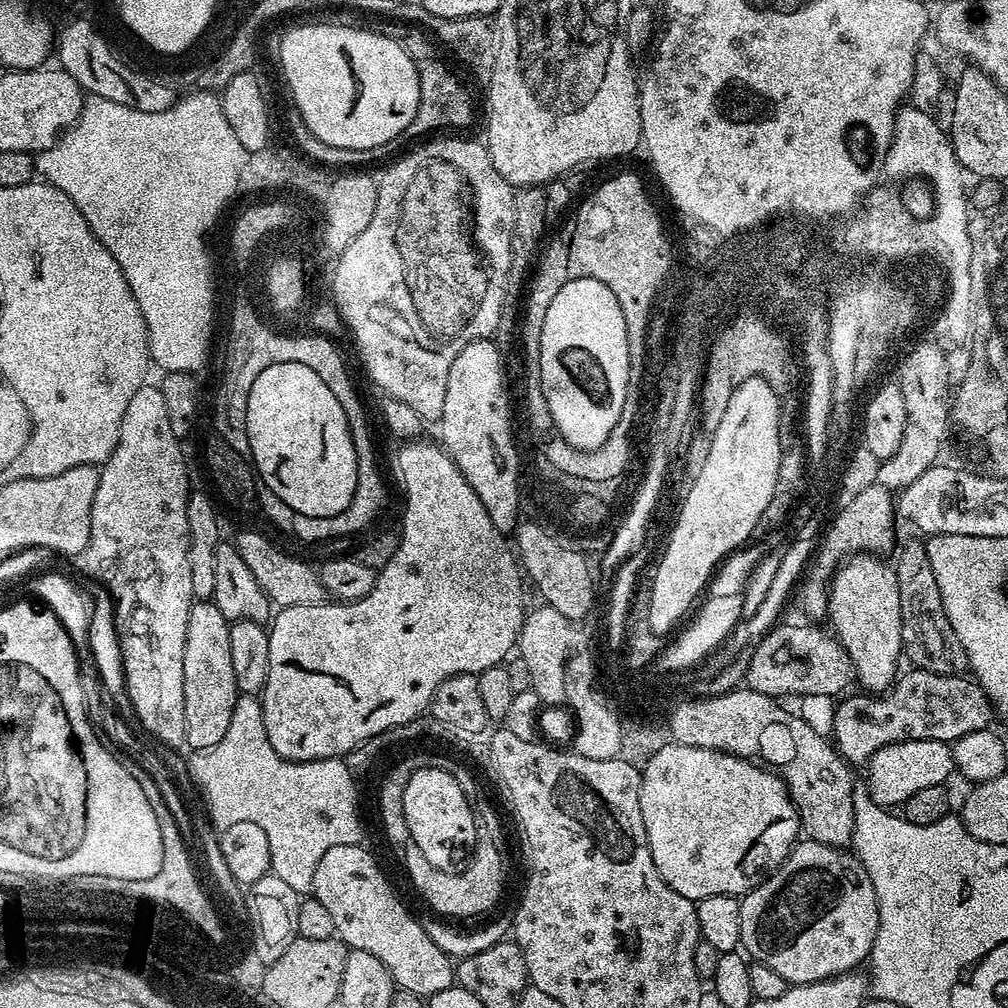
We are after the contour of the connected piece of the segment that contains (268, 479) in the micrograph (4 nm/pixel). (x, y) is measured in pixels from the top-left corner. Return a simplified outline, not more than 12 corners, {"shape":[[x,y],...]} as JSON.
{"shape":[[302,362],[266,366],[246,402],[266,488],[307,516],[354,498],[352,435]]}

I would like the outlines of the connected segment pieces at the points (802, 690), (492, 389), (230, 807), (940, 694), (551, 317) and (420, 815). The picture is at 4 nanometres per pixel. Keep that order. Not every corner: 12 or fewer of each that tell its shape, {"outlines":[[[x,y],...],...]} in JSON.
{"outlines":[[[777,623],[762,648],[762,694],[836,696],[850,654],[820,626]],[[470,342],[446,378],[439,443],[505,534],[515,529],[504,360]],[[256,696],[192,764],[211,827],[254,822],[271,875],[311,893],[360,844],[343,759],[283,760]],[[908,670],[887,692],[845,695],[832,716],[852,766],[903,740],[987,729],[975,679]],[[568,279],[540,385],[570,448],[614,430],[632,377],[625,307]],[[446,770],[406,782],[411,843],[451,869],[476,843],[473,805]]]}

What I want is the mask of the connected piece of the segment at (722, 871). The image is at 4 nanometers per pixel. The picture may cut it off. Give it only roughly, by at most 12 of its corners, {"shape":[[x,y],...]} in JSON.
{"shape":[[675,742],[640,774],[658,874],[743,897],[802,832],[775,771]]}

